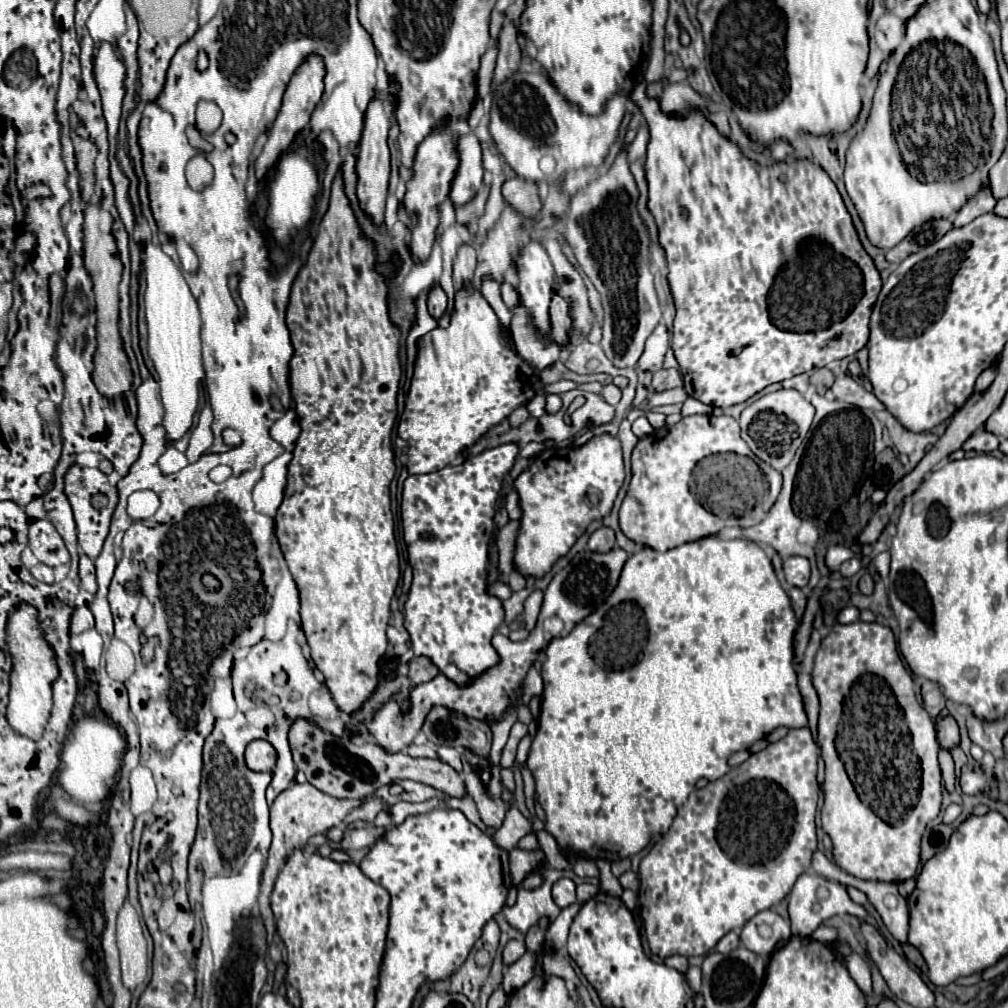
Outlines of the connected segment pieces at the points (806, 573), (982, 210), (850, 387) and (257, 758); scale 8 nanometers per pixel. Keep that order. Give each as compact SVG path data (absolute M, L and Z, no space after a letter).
M802 556L788 558L784 562L784 574L786 574L786 582L790 586L804 588L808 584L808 578L810 578L810 562Z
M984 186L970 202L966 202L966 204L960 208L960 212L958 212L956 220L954 220L954 226L964 226L964 224L972 222L974 218L992 212L994 206L996 206L996 198L992 196L990 186Z
M838 376L834 386L832 386L832 392L836 396L836 400L842 400L842 402L848 402L848 404L854 404L858 408L872 408L872 410L886 410L886 406L868 390L864 390L854 378L850 376Z
M254 740L246 748L246 764L254 772L274 772L276 758L274 746L266 740Z

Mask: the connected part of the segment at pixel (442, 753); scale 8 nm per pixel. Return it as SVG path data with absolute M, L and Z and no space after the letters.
M440 746L440 748L438 748L438 758L440 758L442 762L450 764L456 772L462 770L462 758L460 758L460 752L458 752L456 748L452 748L452 746Z

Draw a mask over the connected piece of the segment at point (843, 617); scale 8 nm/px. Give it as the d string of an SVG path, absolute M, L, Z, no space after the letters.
M846 606L840 614L838 614L838 622L840 624L852 624L860 618L860 610L856 606Z

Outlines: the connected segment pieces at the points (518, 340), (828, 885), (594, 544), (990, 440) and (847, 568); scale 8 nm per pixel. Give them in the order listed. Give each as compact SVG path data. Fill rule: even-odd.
M510 282L502 284L502 300L512 312L512 338L518 356L534 366L538 372L554 366L562 358L562 348L558 344L544 344L528 324L526 310L518 306L518 294Z
M802 874L802 878L798 878L798 882L794 884L792 892L790 892L790 900L788 900L788 912L790 912L790 922L792 922L792 934L794 936L810 936L818 926L822 926L822 922L826 918L832 916L844 916L844 914L852 914L856 918L866 918L868 910L860 904L854 904L846 892L846 888L842 884L830 882L822 876L816 874Z
M602 526L596 532L592 532L588 540L588 548L594 552L608 552L614 548L614 544L616 544L616 536L614 536L614 530L608 526Z
M984 428L976 430L962 446L962 450L976 450L976 452L992 452L996 448L998 448L998 438Z
M854 556L854 558L846 560L846 562L840 566L840 574L846 576L846 578L852 578L860 568L862 568L862 564L860 564L860 560Z

